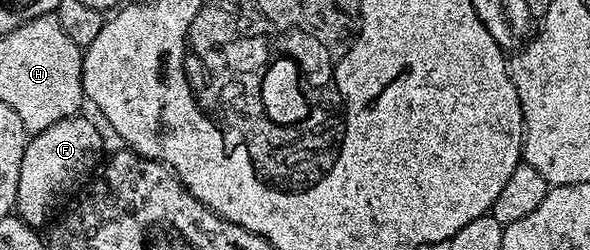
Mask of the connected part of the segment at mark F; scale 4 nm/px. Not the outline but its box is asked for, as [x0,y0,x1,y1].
[16,114,102,230]

